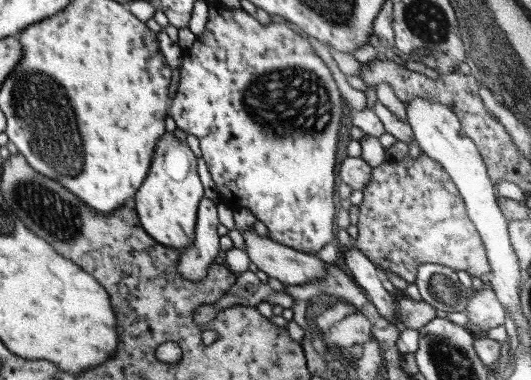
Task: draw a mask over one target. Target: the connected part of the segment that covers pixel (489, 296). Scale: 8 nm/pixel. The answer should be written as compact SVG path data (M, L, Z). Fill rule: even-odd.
M482 288L470 298L466 306L466 316L470 318L470 322L488 332L490 328L496 328L504 322L504 306L500 304L492 288Z

